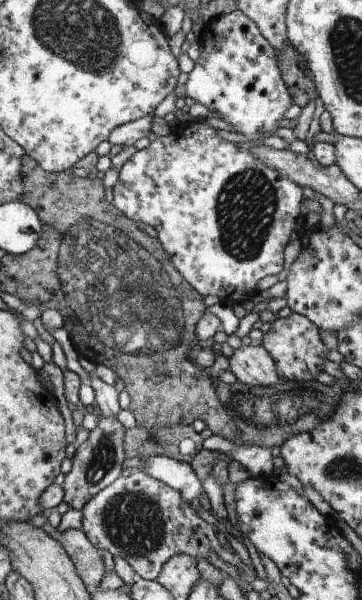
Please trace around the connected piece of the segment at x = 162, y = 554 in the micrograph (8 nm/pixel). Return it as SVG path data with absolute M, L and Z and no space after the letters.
M138 470L138 472L132 473L128 477L121 475L114 483L111 483L84 504L81 530L92 542L92 545L100 551L106 549L106 551L110 551L113 557L126 559L135 572L144 580L156 580L162 573L163 566L170 561L172 556L188 554L194 559L198 556L208 559L208 552L214 551L224 561L236 565L243 572L246 581L252 583L257 576L254 566L250 563L244 563L231 545L224 547L218 540L213 525L202 521L194 513L192 507L190 509L186 509L186 507L190 507L190 505L186 505L184 495L178 490L163 481L154 479L147 472Z

